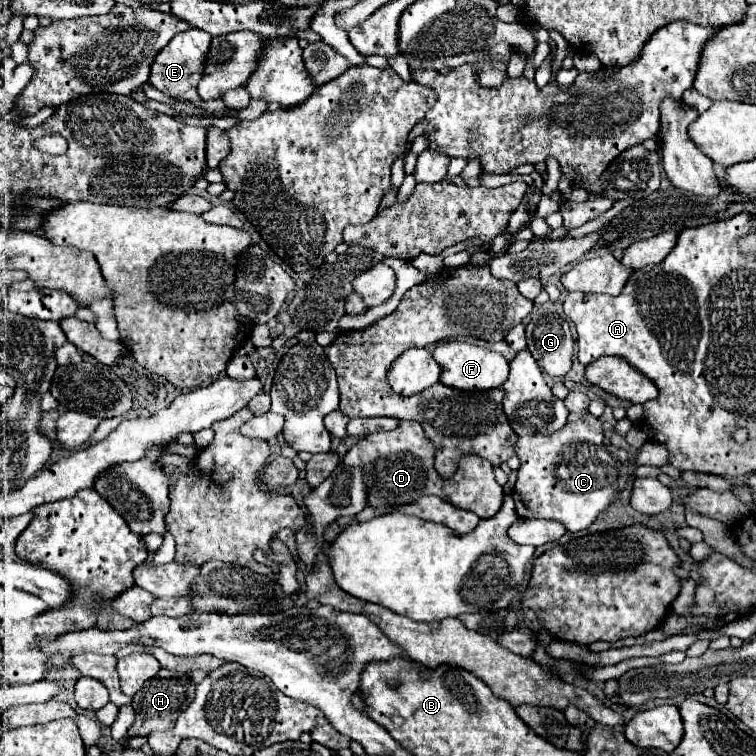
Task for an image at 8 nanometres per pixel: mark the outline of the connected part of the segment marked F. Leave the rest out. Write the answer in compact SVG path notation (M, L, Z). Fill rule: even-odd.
M442 342L432 356L442 368L440 382L458 390L494 390L500 388L508 378L508 362L504 356L468 342Z

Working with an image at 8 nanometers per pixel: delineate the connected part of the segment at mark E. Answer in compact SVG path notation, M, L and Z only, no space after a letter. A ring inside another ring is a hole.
M190 28L186 32L180 32L176 34L156 56L156 60L152 62L152 72L150 72L150 84L168 94L168 96L174 96L174 98L180 98L180 100L188 100L188 102L200 102L200 96L198 96L198 82L200 82L200 76L204 74L204 60L206 60L206 54L208 54L208 48L210 48L210 40L212 36L208 36L208 32L204 30L196 30L196 28Z

